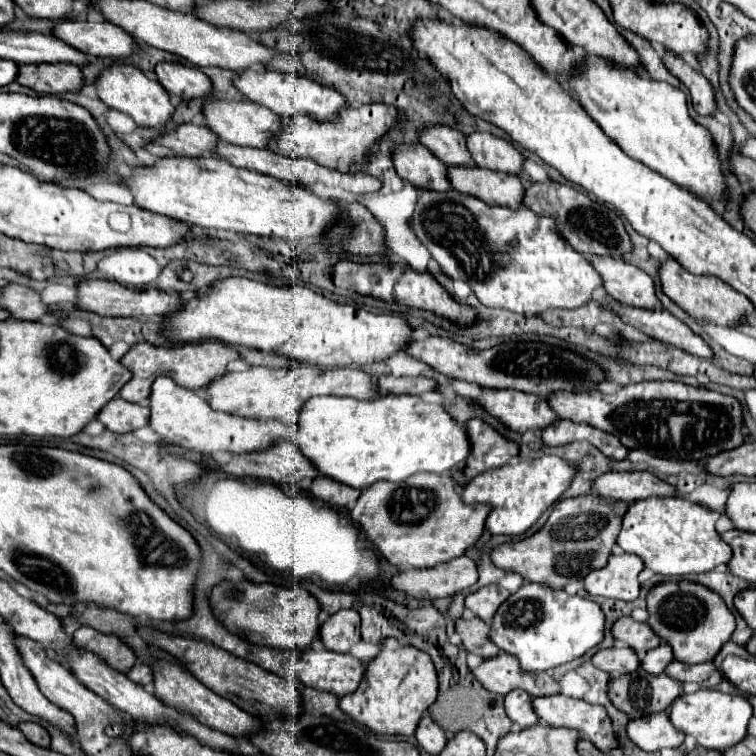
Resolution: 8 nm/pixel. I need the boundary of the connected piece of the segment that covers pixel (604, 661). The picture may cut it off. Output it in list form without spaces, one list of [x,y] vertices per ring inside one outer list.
[[[612,647],[598,651],[592,657],[592,663],[612,677],[620,677],[622,673],[636,671],[640,667],[640,657],[630,647]]]

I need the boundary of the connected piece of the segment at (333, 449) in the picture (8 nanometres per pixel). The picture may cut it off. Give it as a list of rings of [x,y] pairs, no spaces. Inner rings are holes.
[[[384,395],[372,401],[360,401],[350,397],[312,397],[306,401],[298,429],[292,435],[292,441],[300,451],[314,461],[314,467],[340,483],[346,483],[354,489],[366,489],[376,481],[404,481],[406,477],[428,471],[428,473],[446,473],[452,467],[464,463],[470,455],[470,439],[466,425],[458,425],[440,405],[428,403],[418,395]]]

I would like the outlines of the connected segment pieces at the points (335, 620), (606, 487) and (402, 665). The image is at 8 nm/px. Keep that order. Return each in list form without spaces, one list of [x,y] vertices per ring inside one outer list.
[[[354,609],[334,613],[320,627],[320,639],[328,651],[348,653],[360,641],[360,615]]]
[[[610,471],[594,481],[594,493],[626,503],[634,503],[646,497],[674,497],[676,487],[658,479],[650,471],[618,473]]]
[[[384,639],[380,655],[368,665],[358,693],[340,699],[340,709],[354,721],[366,725],[380,735],[414,735],[418,721],[438,697],[438,675],[430,655],[398,643],[396,639]]]

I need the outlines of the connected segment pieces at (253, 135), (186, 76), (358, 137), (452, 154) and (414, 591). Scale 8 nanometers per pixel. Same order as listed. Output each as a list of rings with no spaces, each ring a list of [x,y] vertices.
[[[208,99],[202,107],[202,115],[206,119],[206,127],[212,129],[222,141],[242,147],[266,147],[274,133],[284,129],[284,121],[274,115],[270,109],[250,103],[250,101],[228,101],[228,99]]]
[[[162,61],[154,67],[158,83],[178,95],[180,99],[194,99],[194,97],[208,97],[212,93],[210,79],[198,71],[196,67],[188,67],[182,63],[168,63]]]
[[[372,103],[360,107],[340,109],[338,119],[334,121],[310,121],[310,117],[290,117],[286,121],[286,129],[282,137],[270,145],[270,151],[282,153],[292,159],[312,159],[318,165],[326,165],[338,171],[346,171],[352,163],[360,163],[368,149],[374,147],[376,139],[380,139],[392,125],[396,123],[396,111],[390,105]]]
[[[426,125],[420,133],[420,143],[428,147],[444,165],[470,165],[472,163],[464,133],[448,125]]]
[[[462,555],[452,561],[444,561],[442,565],[434,565],[430,569],[408,569],[400,571],[392,579],[392,587],[404,591],[416,599],[438,599],[452,597],[478,581],[476,563]]]

